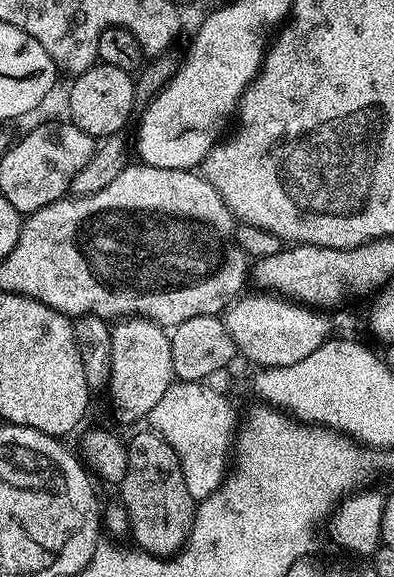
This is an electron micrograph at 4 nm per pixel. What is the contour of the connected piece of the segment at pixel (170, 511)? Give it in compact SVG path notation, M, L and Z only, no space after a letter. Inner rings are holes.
M150 429L136 433L127 443L127 472L121 484L123 507L131 522L134 546L160 557L182 552L195 523L197 500L185 485L185 476L177 453L164 437Z

